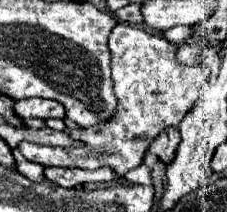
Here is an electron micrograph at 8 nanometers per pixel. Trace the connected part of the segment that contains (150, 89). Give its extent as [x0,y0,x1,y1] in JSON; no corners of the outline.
[18,24,208,176]

